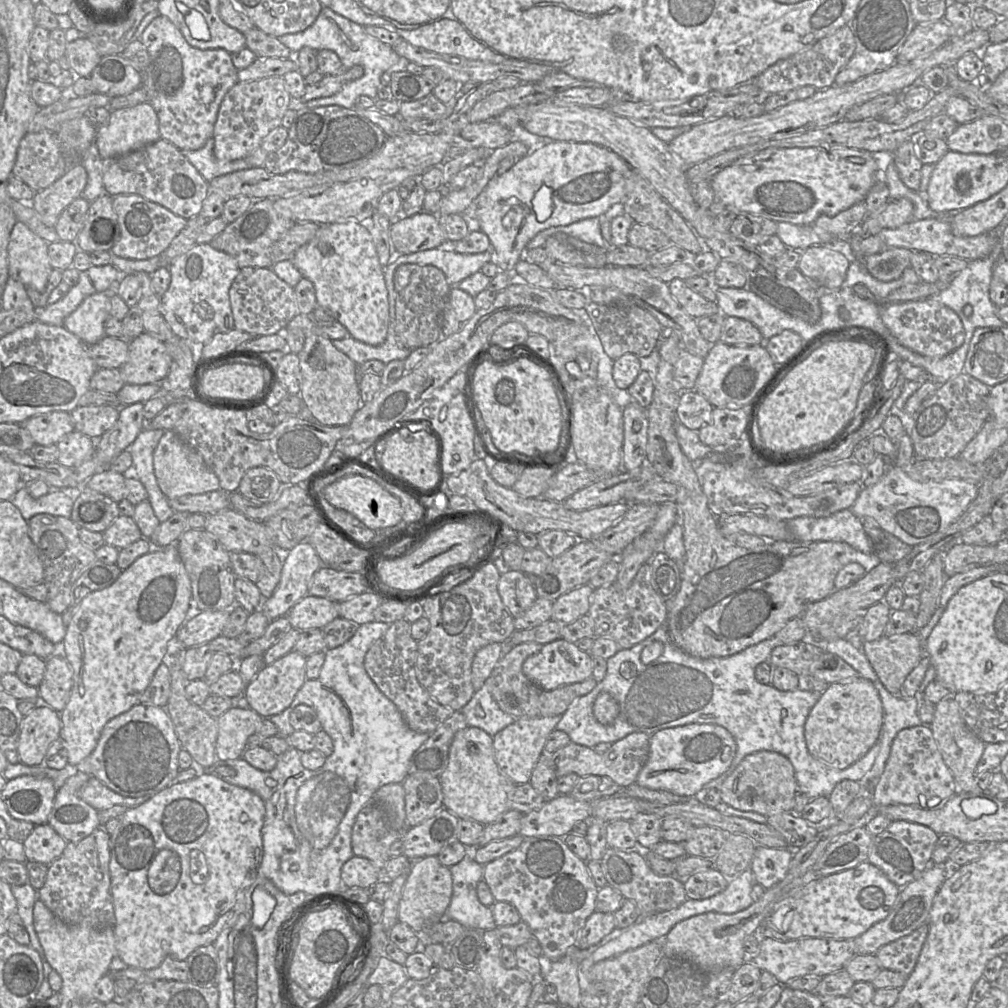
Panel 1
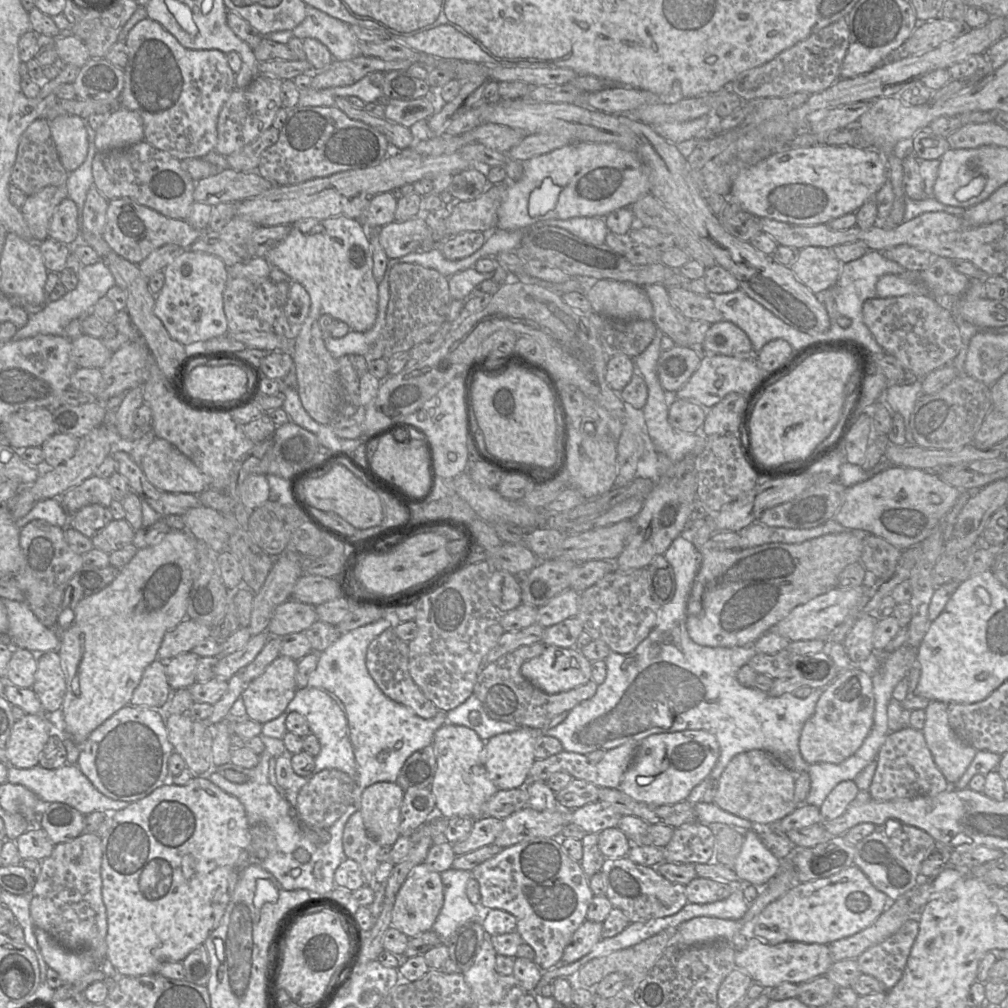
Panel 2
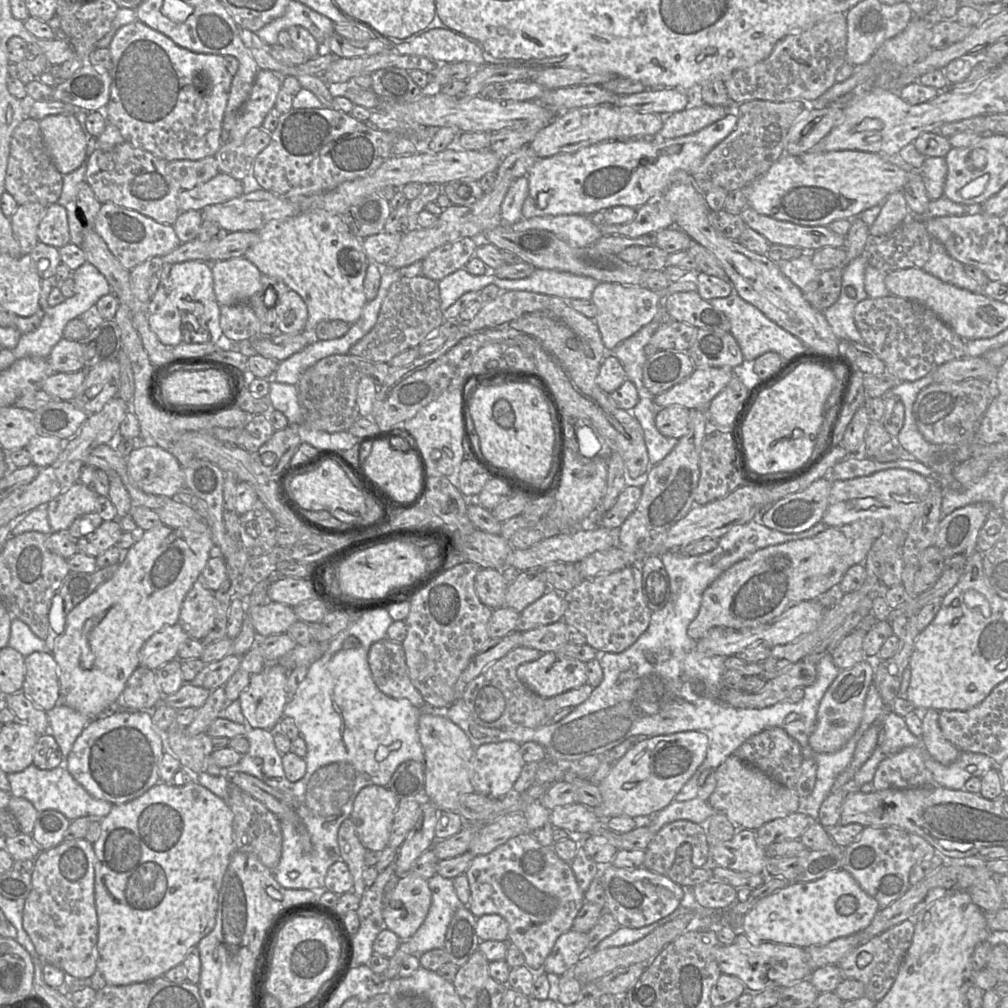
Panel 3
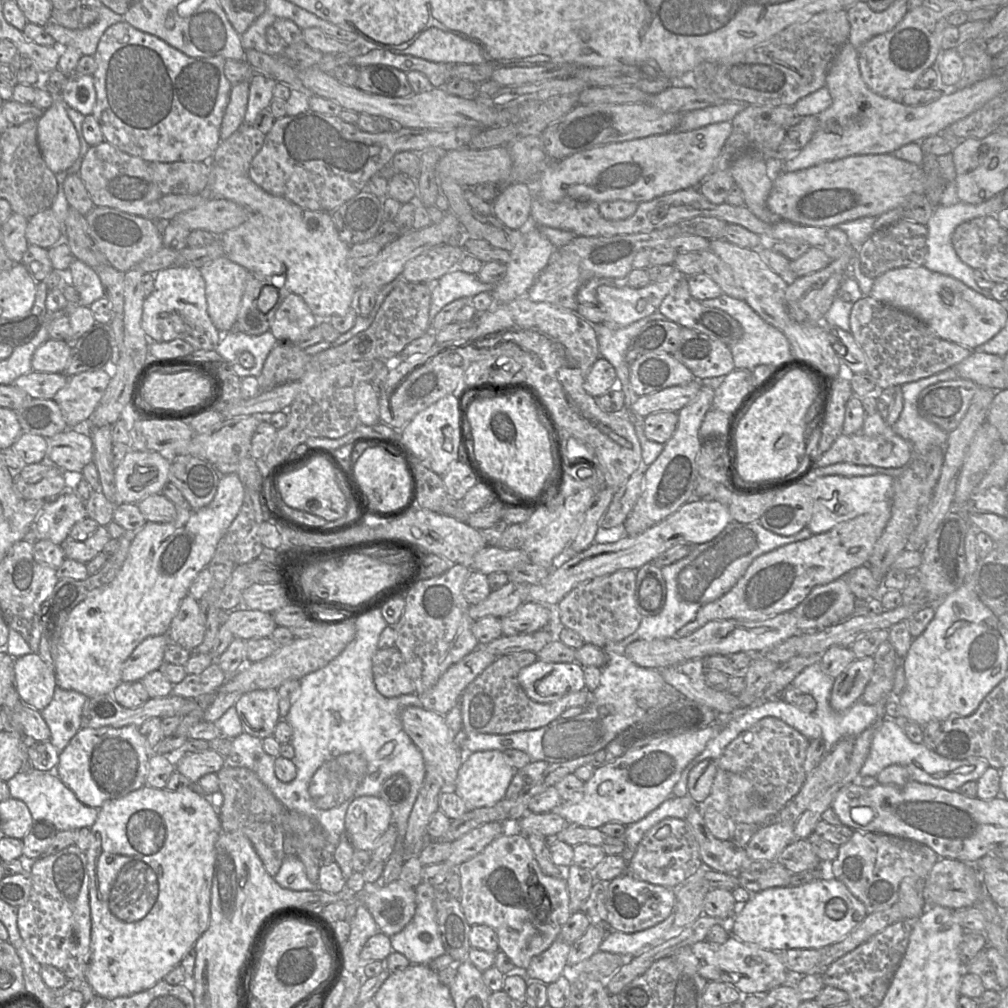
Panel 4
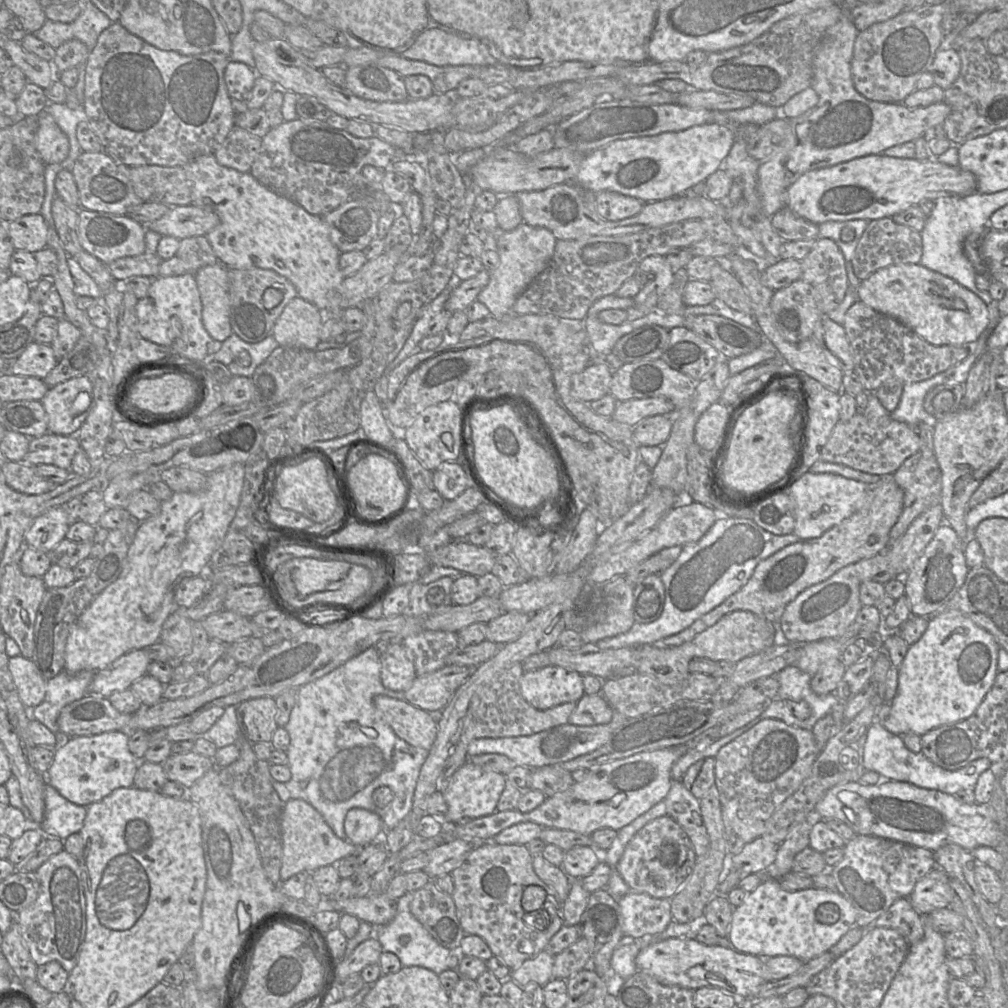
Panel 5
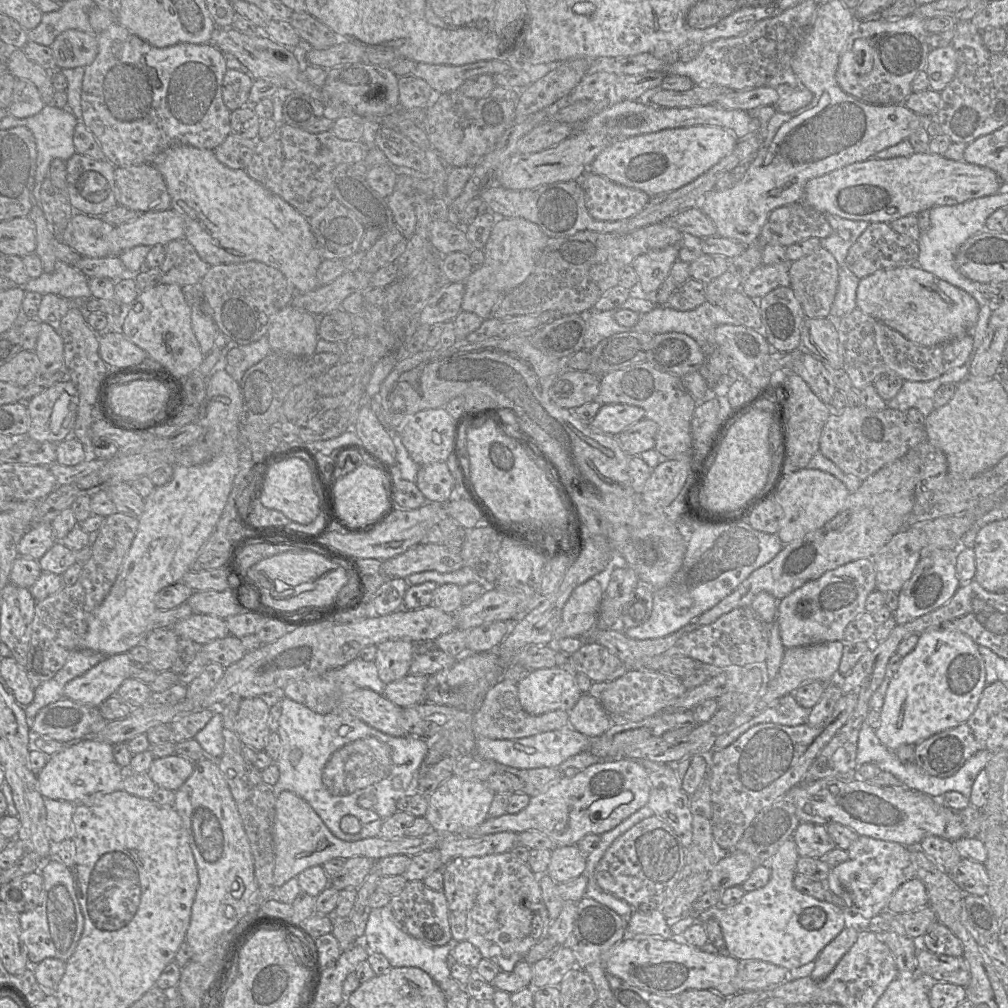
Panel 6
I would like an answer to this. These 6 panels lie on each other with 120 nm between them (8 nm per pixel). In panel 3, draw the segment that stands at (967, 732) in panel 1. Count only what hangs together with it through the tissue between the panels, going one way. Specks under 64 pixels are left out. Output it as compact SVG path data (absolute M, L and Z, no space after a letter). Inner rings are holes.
M935 709L921 711L921 739L929 755L943 765L949 765L957 760L961 751L948 741L939 726L939 713Z

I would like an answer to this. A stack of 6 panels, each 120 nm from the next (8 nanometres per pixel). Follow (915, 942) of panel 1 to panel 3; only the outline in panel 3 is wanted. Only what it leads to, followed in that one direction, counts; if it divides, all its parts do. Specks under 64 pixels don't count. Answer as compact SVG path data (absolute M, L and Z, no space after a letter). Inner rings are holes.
M907 919L858 946L837 963L843 977L862 982L865 988L864 996L877 1003L888 993L894 983L902 960L911 945L914 929L914 920ZM862 952L870 953L872 960L868 965L860 968L857 965L857 958Z

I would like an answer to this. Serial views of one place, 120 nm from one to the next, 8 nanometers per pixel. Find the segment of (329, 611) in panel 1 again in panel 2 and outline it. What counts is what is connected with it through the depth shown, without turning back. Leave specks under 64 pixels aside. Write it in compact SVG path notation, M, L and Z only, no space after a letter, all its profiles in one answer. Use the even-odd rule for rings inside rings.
M289 599L276 607L266 631L271 637L282 637L302 632L316 621L315 606Z

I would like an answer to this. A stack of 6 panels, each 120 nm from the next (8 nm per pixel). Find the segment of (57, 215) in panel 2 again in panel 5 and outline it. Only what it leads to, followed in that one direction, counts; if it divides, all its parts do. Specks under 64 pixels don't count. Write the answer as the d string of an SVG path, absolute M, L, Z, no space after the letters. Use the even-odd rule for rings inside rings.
M41 214L23 216L8 224L8 233L15 250L38 252L48 245L49 227Z

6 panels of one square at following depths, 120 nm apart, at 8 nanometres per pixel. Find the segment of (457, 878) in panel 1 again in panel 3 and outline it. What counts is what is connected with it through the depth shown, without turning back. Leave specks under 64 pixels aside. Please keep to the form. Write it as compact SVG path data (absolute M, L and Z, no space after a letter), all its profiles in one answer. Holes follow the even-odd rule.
M435 874L427 882L431 890L430 909L422 925L408 939L417 944L416 956L444 948L448 925L455 912L464 906L456 894L452 879Z

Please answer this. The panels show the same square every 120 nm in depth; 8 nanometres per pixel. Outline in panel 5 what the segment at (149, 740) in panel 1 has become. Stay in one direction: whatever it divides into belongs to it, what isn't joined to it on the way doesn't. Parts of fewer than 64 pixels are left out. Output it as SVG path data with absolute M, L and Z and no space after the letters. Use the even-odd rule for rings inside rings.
M123 731L60 740L45 774L45 784L55 788L68 801L84 807L100 801L116 789L133 787L139 760L130 753L128 740L129 735Z

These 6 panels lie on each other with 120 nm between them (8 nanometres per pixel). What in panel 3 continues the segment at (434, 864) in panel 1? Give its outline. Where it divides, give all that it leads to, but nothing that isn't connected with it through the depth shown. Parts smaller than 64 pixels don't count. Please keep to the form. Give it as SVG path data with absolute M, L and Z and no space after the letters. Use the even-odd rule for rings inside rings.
M407 873L384 897L382 916L385 926L401 941L408 940L424 922L430 905L431 890L427 880Z

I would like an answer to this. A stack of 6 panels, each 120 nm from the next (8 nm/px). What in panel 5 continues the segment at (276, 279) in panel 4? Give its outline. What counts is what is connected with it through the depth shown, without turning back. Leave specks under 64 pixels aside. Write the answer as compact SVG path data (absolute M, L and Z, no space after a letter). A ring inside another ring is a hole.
M228 268L228 280L232 332L248 343L260 342L271 335L272 328L285 306L298 296L295 287L287 278L269 269ZM267 288L275 288L283 294L281 302L270 310L265 309L262 304L262 295Z

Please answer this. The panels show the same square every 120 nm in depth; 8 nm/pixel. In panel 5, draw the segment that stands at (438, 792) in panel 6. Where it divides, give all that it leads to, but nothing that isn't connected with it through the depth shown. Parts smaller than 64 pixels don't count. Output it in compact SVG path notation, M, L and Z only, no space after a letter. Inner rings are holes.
M466 761L440 788L448 805L448 811L442 821L444 824L457 824L496 812L498 800L505 786L504 774L484 770Z

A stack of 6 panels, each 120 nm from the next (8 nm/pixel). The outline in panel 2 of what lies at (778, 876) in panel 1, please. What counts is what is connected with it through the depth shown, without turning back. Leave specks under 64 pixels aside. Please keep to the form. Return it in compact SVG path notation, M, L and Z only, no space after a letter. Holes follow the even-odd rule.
M752 829L742 830L743 844L734 862L733 871L744 884L764 887L780 869L776 858Z

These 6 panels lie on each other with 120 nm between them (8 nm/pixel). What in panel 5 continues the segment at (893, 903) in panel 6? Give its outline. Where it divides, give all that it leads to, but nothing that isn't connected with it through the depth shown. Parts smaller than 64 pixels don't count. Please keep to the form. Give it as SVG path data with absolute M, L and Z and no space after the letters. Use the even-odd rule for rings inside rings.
M935 866L916 883L908 899L920 915L946 908L951 901L949 876L943 869Z

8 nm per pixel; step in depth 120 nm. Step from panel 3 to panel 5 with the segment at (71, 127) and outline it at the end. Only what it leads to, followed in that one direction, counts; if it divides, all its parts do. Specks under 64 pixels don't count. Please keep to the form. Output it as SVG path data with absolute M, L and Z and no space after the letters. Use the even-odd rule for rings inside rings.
M47 112L38 115L35 145L44 164L61 163L67 158L70 150L67 136Z

